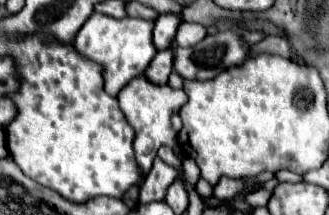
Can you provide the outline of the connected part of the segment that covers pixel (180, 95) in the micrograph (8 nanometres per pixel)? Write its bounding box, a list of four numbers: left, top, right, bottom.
[118,76,188,174]

